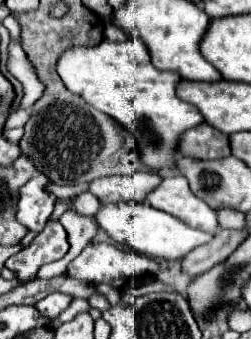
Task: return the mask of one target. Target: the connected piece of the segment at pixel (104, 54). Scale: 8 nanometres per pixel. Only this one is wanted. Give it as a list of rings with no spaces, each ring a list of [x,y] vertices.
[[[137,38],[127,42],[103,40],[93,48],[71,48],[59,58],[57,72],[71,92],[117,120],[137,138],[141,160],[153,172],[177,170],[181,134],[205,120],[193,104],[187,104],[177,96],[181,76],[177,76],[177,72],[157,70],[151,64],[147,46]]]

